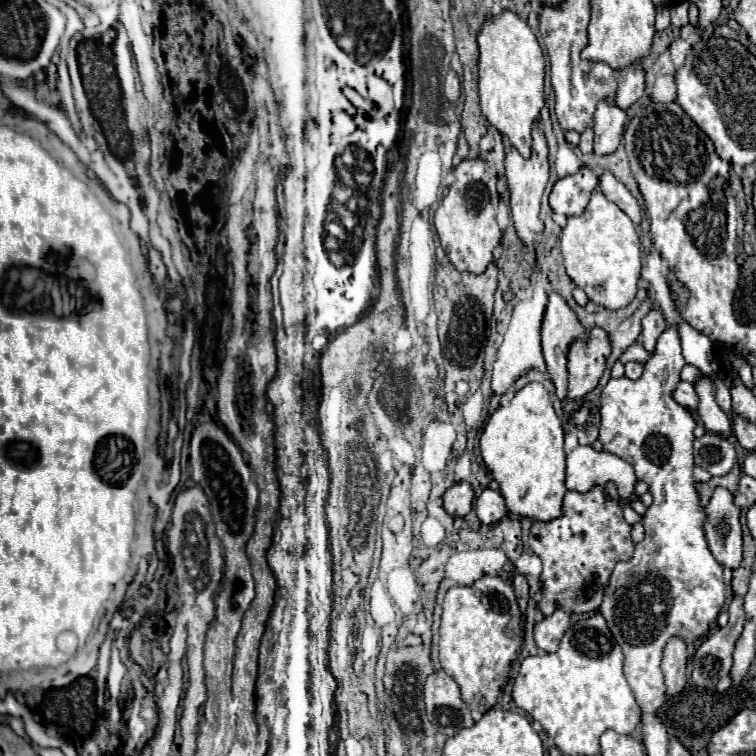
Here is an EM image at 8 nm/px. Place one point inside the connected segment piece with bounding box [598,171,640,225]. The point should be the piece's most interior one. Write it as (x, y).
(615, 190)

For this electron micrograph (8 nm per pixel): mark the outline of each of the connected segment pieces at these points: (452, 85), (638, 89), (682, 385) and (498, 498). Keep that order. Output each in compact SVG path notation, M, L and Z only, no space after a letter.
M452 69L448 71L446 81L444 81L444 97L448 101L456 101L460 97L460 79Z
M634 63L624 67L620 73L622 79L618 81L616 105L620 105L620 109L626 111L644 95L644 69L640 63Z
M680 381L676 385L676 389L672 391L672 397L676 403L680 403L682 407L690 409L692 413L696 411L698 407L698 397L696 397L696 391L694 391L694 385L692 383L686 383L686 381Z
M484 489L484 491L476 497L476 513L478 513L478 519L480 519L484 525L492 525L492 523L504 519L504 517L508 515L504 497L502 497L498 491Z

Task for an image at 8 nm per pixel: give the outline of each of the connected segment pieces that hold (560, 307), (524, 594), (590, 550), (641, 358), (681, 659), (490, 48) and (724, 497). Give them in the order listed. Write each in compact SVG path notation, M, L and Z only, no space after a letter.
M548 295L548 305L542 321L542 355L550 373L550 379L556 387L558 399L566 397L568 389L568 369L566 357L572 341L584 341L586 331L580 325L576 313L568 307L568 303L558 295Z
M514 573L514 591L516 591L518 603L520 603L522 615L524 615L526 613L526 605L528 605L528 583L526 583L526 577L520 575L520 573Z
M594 487L588 493L568 491L562 515L556 521L536 521L530 529L528 543L544 565L540 577L544 587L540 611L546 617L556 609L568 613L598 611L614 565L630 559L634 551L630 525L622 517L622 507L604 495L604 487Z
M635 342L630 345L622 355L620 355L620 361L622 361L622 364L624 365L630 361L636 361L644 364L648 361L651 355L651 353L648 354L643 346Z
M672 637L664 649L662 671L666 679L666 693L678 695L686 685L686 665L688 665L688 649L680 637Z
M512 11L486 15L478 31L478 91L482 115L524 157L530 157L532 121L544 107L544 55L532 29Z
M718 487L706 505L708 521L704 525L706 539L712 555L724 567L736 569L742 561L742 531L740 531L740 507L734 505L734 495Z

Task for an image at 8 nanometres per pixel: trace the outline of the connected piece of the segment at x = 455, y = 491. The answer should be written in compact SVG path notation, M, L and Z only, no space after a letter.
M454 483L446 493L444 493L444 509L448 515L464 517L472 509L474 501L474 491L468 483Z

